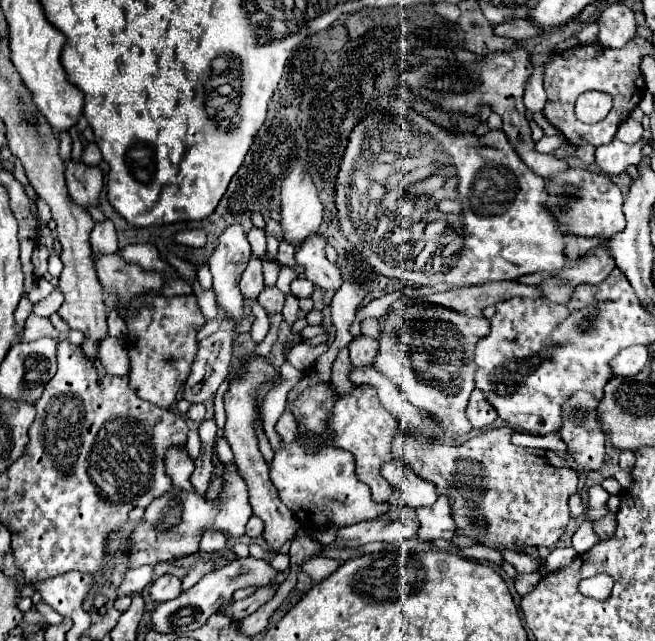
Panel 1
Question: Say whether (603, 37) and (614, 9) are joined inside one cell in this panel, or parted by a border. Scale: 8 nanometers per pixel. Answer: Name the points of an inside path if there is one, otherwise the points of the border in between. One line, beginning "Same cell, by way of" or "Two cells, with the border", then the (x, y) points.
Same cell, by way of (607, 21)

